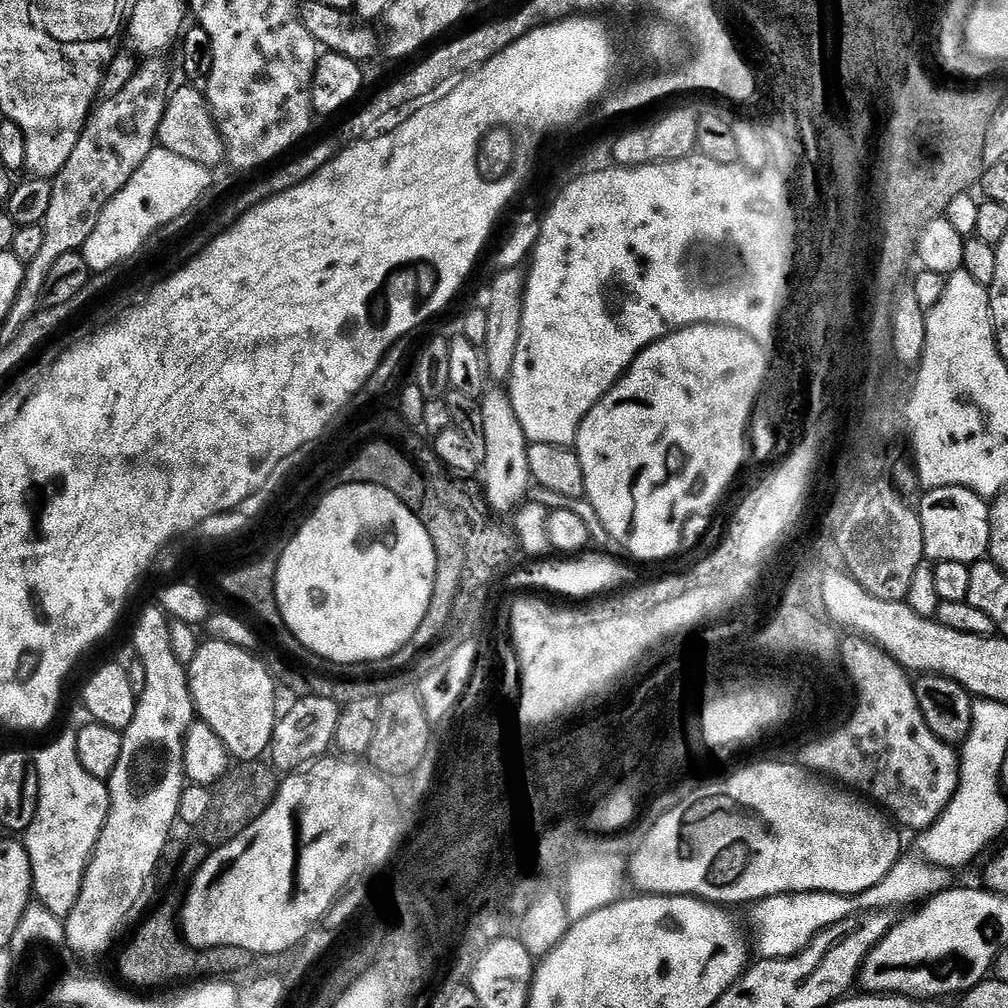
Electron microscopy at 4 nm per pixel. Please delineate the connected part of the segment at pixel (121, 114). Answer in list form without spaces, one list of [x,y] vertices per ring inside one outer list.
[[[145,59],[148,61],[137,67],[134,78],[130,78],[118,94],[104,96],[95,105],[78,138],[78,146],[74,146],[66,166],[62,166],[59,174],[52,177],[50,210],[46,210],[43,223],[46,242],[42,242],[42,251],[34,257],[34,262],[25,267],[18,298],[2,322],[2,328],[8,334],[15,334],[41,307],[50,266],[54,266],[62,254],[83,249],[86,238],[90,238],[90,234],[94,234],[94,226],[98,226],[102,210],[120,193],[122,186],[130,182],[138,166],[142,166],[152,149],[157,147],[162,114],[166,114],[168,97],[174,88],[172,72],[162,59]]]

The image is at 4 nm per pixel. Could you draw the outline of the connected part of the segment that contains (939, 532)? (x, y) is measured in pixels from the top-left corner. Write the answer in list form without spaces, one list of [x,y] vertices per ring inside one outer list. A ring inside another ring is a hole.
[[[942,486],[929,488],[918,503],[924,554],[933,562],[962,562],[973,565],[988,556],[990,546],[989,501],[971,488]]]

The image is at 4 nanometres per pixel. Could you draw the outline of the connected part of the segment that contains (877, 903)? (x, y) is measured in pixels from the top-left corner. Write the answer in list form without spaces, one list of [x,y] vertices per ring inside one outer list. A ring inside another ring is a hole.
[[[904,854],[888,871],[886,878],[882,878],[882,882],[878,882],[873,888],[858,896],[840,896],[836,892],[793,892],[783,896],[768,896],[755,905],[756,924],[760,927],[760,948],[764,951],[761,953],[768,958],[797,956],[822,930],[842,922],[847,916],[855,916],[865,910],[893,910],[892,908],[898,907],[899,904],[915,905],[917,902],[927,902],[939,892],[946,892],[953,887],[952,876],[953,873],[941,864],[932,864],[931,861],[916,854],[913,856]]]

